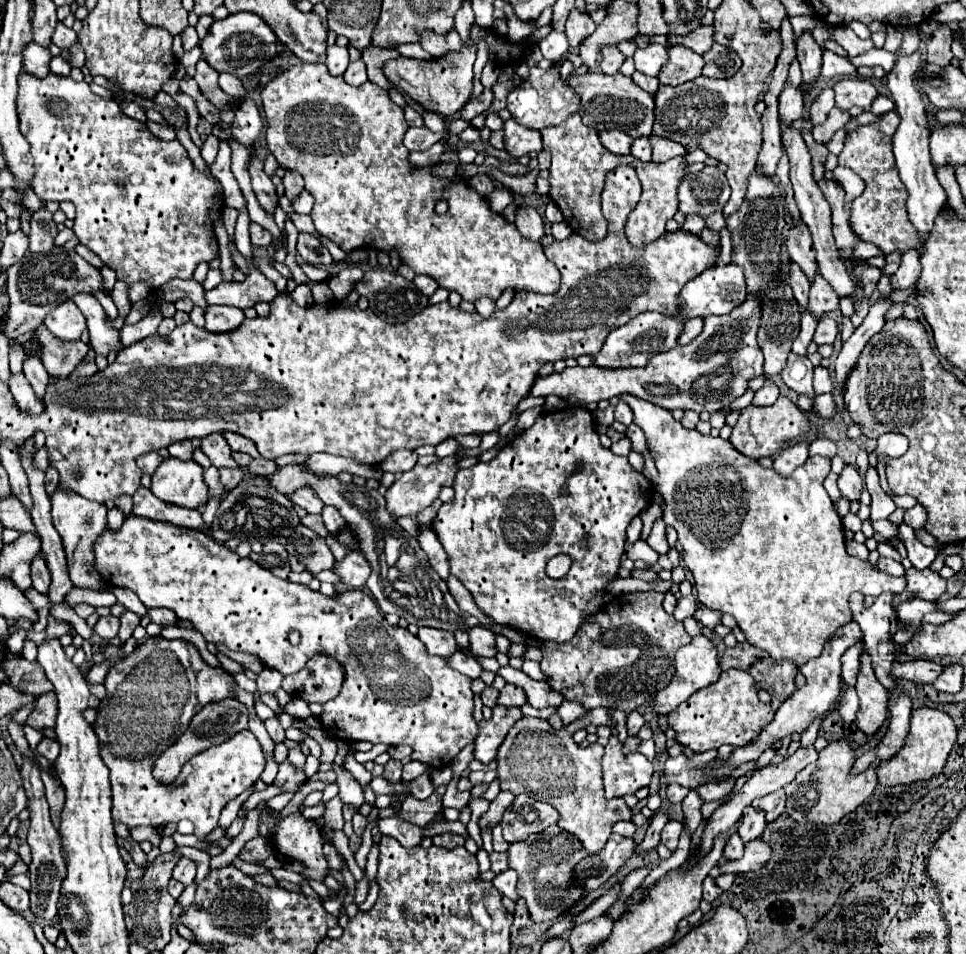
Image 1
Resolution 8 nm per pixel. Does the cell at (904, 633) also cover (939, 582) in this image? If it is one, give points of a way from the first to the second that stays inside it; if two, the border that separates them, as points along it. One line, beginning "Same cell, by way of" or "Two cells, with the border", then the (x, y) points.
Two cells, with the border (894, 607), (898, 607), (901, 603), (904, 603), (905, 601), (911, 599), (923, 599), (923, 601), (935, 602)

